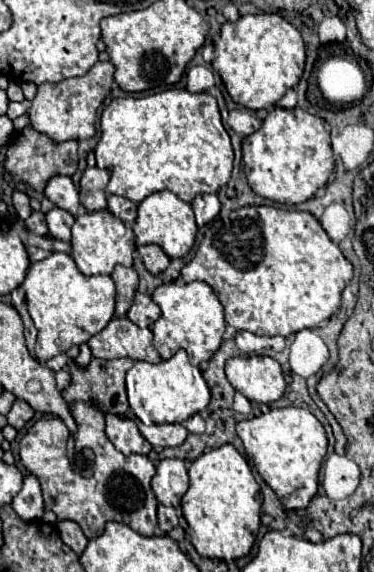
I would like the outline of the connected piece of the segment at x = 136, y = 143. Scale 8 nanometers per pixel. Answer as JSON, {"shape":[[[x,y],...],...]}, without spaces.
{"shape":[[[168,89],[146,97],[124,97],[112,99],[112,103],[102,111],[100,117],[102,137],[94,149],[98,167],[110,173],[110,183],[106,193],[126,197],[134,203],[144,201],[156,191],[172,191],[182,201],[192,203],[200,193],[218,193],[232,173],[234,151],[230,145],[230,135],[226,133],[216,99],[210,93],[190,93],[186,89]]]}

